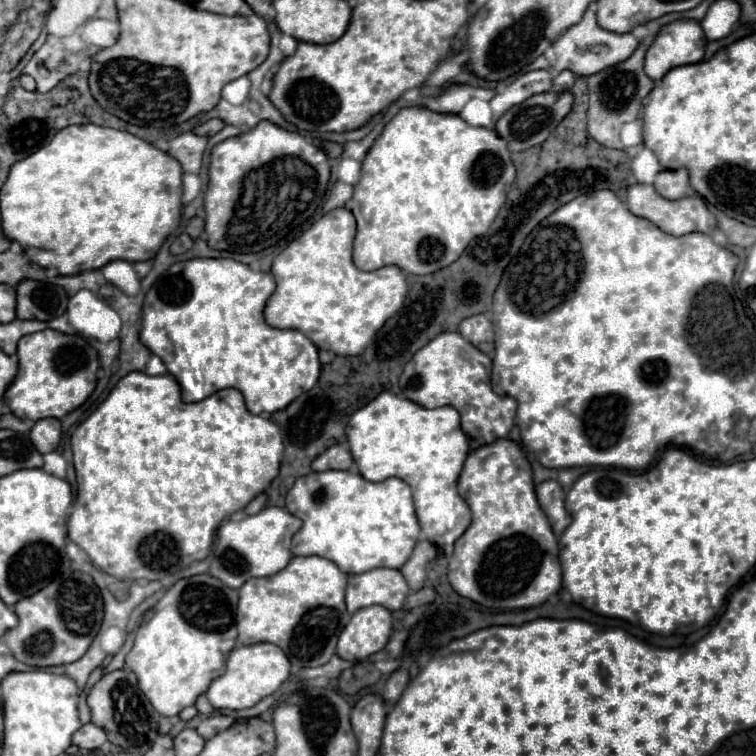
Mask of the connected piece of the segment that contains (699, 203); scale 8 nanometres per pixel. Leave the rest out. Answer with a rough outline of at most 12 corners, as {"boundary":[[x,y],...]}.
{"boundary":[[631,185],[627,209],[669,235],[711,233],[701,197],[669,201],[653,185]]}

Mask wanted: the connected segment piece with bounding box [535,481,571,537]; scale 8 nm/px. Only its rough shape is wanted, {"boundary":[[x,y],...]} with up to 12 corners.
{"boundary":[[557,481],[535,487],[541,509],[559,537],[571,523]]}

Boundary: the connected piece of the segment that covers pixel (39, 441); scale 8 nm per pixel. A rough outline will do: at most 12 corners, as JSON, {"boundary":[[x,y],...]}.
{"boundary":[[59,419],[37,421],[29,433],[39,453],[51,453],[61,439]]}

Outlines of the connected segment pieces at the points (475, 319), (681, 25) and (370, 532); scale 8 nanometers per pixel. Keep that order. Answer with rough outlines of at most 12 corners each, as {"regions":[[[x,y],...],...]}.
{"regions":[[[487,315],[461,321],[459,333],[483,353],[493,351],[493,323]],[[695,19],[661,27],[645,53],[645,73],[699,63],[705,33]],[[353,471],[299,477],[293,555],[399,569],[421,527],[411,487]]]}

